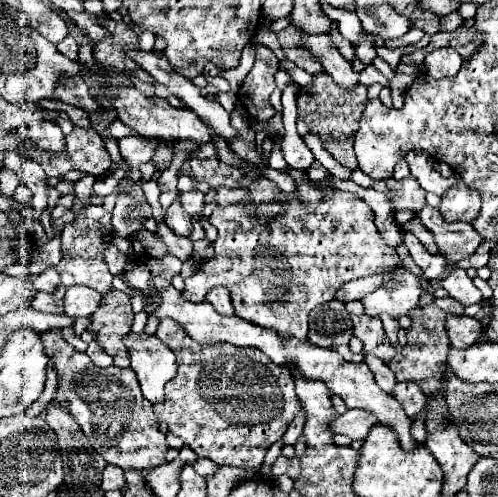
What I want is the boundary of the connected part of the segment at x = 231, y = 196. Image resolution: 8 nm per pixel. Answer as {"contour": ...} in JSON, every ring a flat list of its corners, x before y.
{"contour":[[228,187,216,189,216,205,220,205,220,207,242,203,242,201,246,201,246,203,250,201,248,189,228,189]]}

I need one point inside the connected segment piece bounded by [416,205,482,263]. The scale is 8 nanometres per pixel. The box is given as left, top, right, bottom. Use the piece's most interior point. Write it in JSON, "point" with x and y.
{"point":[457,240]}

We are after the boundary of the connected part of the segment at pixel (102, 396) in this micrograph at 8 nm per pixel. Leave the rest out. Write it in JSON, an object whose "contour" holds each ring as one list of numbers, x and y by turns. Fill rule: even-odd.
{"contour":[[60,329,44,331,42,337,44,349,54,357,54,367,58,371,58,391,54,399,64,401,64,407,76,417,90,445,98,453,110,449,110,463,118,465,122,471,148,471,178,457,180,451,168,450,166,437,158,431,158,421,152,417,152,403,148,403,140,393,140,385,132,369,100,369,92,365,86,353,76,351,62,339],[112,431,119,433,114,437]]}

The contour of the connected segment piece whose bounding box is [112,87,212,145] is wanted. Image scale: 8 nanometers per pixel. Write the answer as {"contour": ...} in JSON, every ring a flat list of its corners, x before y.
{"contour":[[126,87,120,91,112,93,112,107,118,111,118,119,122,119,122,123,134,127,140,135,152,135,164,141,196,141,198,145,212,141,210,133,208,133,208,125,204,125,194,113,188,113,188,109,174,109,172,105,168,105,162,99,150,99,144,93,140,93,136,87]]}

